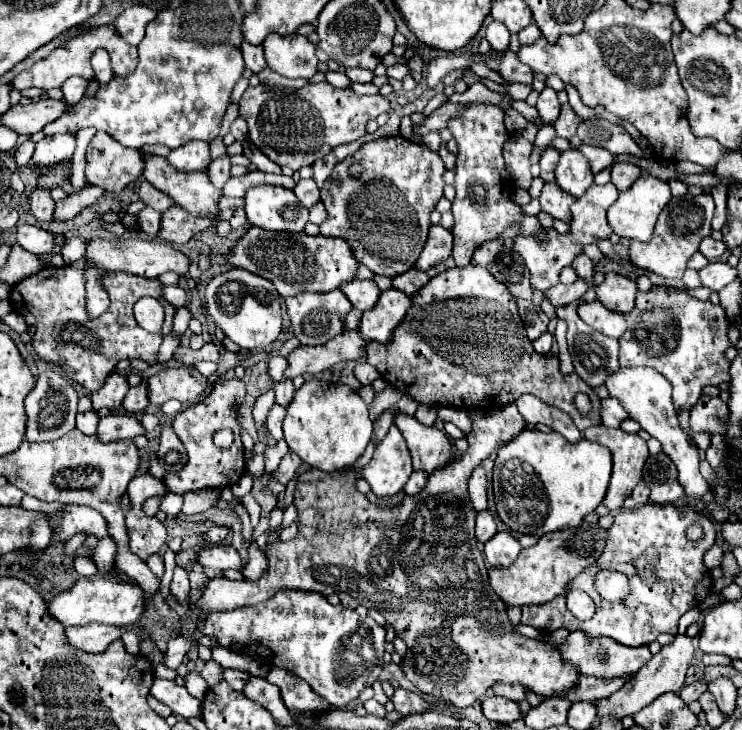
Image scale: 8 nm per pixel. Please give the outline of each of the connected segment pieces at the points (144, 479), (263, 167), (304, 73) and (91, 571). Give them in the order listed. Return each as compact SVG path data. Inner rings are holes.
M142 474L142 476L132 478L128 494L130 494L132 500L146 500L146 498L152 498L152 496L166 494L166 486L158 478L154 478L150 474Z
M248 140L244 142L244 154L250 158L250 162L260 170L260 172L270 172L270 174L280 174L280 166L276 166L272 160L268 160L256 146L252 146Z
M270 34L264 40L268 68L286 78L312 78L318 72L318 58L312 42L300 34Z
M76 558L74 560L74 570L82 576L82 578L96 578L98 570L94 566L94 562L88 562L88 558Z

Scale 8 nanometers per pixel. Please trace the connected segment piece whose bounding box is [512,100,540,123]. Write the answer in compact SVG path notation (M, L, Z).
M514 100L512 108L521 113L529 123L535 123L540 120L536 108L529 106L525 101Z

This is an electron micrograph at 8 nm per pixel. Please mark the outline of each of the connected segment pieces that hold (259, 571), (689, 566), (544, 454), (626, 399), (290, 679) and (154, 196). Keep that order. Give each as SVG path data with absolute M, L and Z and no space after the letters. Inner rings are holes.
M252 542L250 548L248 548L248 572L244 572L244 578L248 580L256 580L264 574L266 570L266 554L262 550L256 548L256 544Z
M644 504L640 508L634 510L620 510L614 514L614 524L606 530L606 548L600 554L600 558L596 560L594 566L590 566L588 570L584 570L578 578L574 578L568 588L580 588L584 590L596 604L596 614L586 620L580 622L580 630L586 634L586 638L612 638L624 646L644 646L654 642L660 634L668 632L672 636L676 636L676 628L678 628L678 618L692 610L694 606L698 606L710 592L712 588L712 576L710 572L704 568L702 564L702 556L704 552L714 546L716 540L716 528L714 522L706 516L702 516L700 512L692 510L692 508L676 508L676 506L658 506L658 504ZM694 522L702 524L704 536L698 542L688 540L686 530L688 526L692 526ZM600 570L616 570L620 574L626 574L630 580L630 596L618 604L614 602L606 602L594 588L594 574L598 574Z
M524 428L512 442L504 444L498 452L496 464L494 464L494 500L498 508L500 520L514 532L520 534L548 534L562 528L572 528L582 522L582 518L588 512L594 512L594 508L604 500L608 480L612 470L612 454L608 448L588 442L582 438L580 442L572 444L564 436L556 432L540 432L536 428Z
M620 368L616 374L612 374L612 378L606 380L606 388L608 388L610 396L614 396L622 402L622 406L628 410L630 418L634 418L652 438L656 438L662 444L664 454L674 462L674 466L678 470L678 482L684 486L686 498L700 500L710 490L710 486L698 472L698 462L700 462L698 448L690 444L688 434L678 424L676 408L674 408L672 396L670 396L672 386L668 386L668 380L652 368Z
M272 666L266 680L280 688L280 696L282 696L288 710L294 710L294 712L322 712L322 710L330 708L330 704L324 702L324 698L320 698L318 694L314 694L312 688L302 678L296 678L292 674L288 674L284 668Z
M146 180L140 184L140 192L138 192L138 194L140 194L140 200L142 200L146 206L150 206L150 208L154 208L154 210L158 210L158 212L168 210L168 208L174 204L170 196L166 196L164 192L152 188Z

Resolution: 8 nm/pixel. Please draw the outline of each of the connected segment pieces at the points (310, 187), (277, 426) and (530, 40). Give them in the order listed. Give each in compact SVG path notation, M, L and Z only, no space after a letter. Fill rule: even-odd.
M312 178L310 180L300 180L294 188L294 194L298 196L300 204L306 206L306 208L312 208L316 202L320 202L320 190L318 190L318 186Z
M274 404L274 406L270 408L270 412L268 412L266 424L268 424L270 434L272 434L276 440L282 438L282 420L284 420L284 416L286 416L286 408L280 406L280 404Z
M532 22L530 26L526 26L524 30L520 30L520 32L518 32L520 44L534 44L540 36L542 36L542 32L540 32L540 28L538 28L534 22Z

